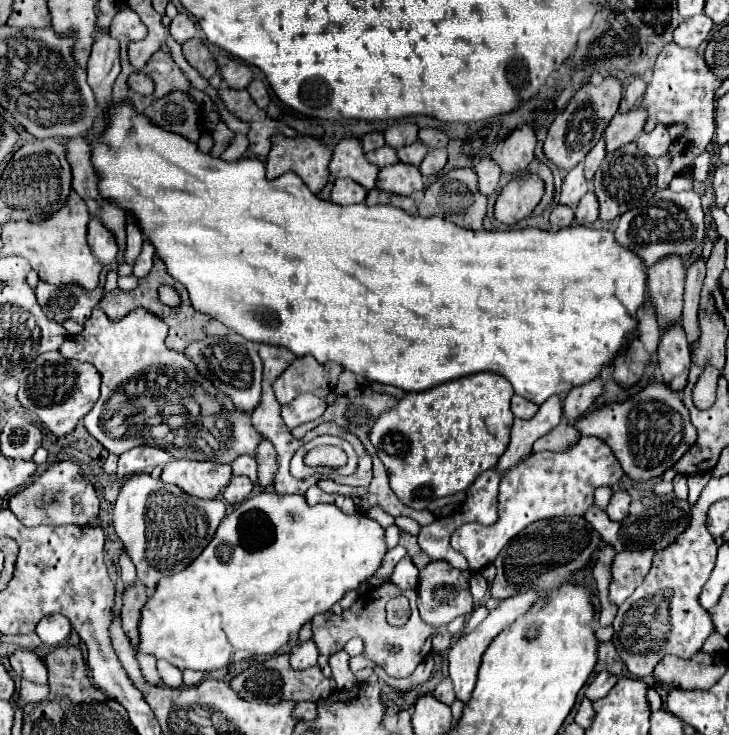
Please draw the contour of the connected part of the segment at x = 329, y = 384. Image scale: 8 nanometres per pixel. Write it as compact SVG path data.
M312 356L296 358L274 382L276 400L280 404L290 404L300 394L316 394L326 398L342 374L342 368L336 362L318 364Z

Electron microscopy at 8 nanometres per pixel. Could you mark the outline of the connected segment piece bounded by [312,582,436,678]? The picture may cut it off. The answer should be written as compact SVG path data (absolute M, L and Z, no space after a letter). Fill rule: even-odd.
M386 582L378 588L372 588L368 592L364 592L354 604L352 608L344 610L340 616L332 614L332 612L324 612L324 614L316 614L316 618L312 620L312 628L314 628L314 636L316 644L320 648L320 654L328 654L332 656L334 652L342 650L344 644L354 638L360 636L364 640L364 656L368 656L370 660L374 660L378 666L382 666L386 670L388 676L410 676L414 672L414 668L432 652L432 638L436 636L436 628L428 626L416 608L416 590L400 590L396 584ZM394 596L406 596L412 602L412 616L408 618L408 622L404 626L390 626L386 622L386 612L384 606L388 600L392 600ZM398 646L398 652L394 652L392 648Z

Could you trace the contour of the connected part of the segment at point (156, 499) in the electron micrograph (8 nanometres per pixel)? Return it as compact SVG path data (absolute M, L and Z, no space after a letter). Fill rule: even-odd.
M136 474L124 478L112 514L112 524L118 538L136 564L138 578L154 590L162 576L172 570L184 570L200 552L210 544L218 524L226 514L222 500L200 500L188 496L178 486L168 486L162 480L154 480L150 474Z

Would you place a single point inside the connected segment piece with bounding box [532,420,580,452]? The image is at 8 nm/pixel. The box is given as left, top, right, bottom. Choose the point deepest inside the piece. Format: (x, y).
(563, 435)

